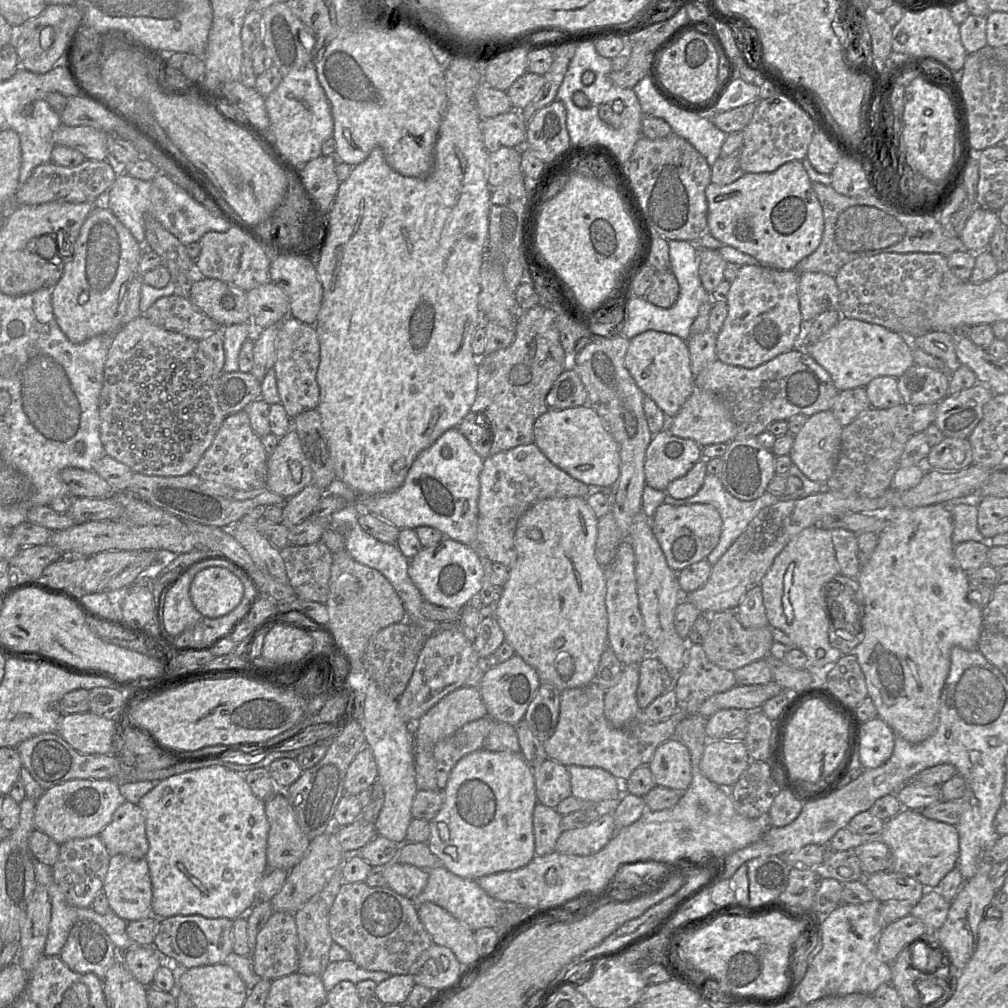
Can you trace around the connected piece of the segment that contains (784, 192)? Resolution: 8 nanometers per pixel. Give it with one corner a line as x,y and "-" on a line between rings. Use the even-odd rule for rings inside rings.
789,161
771,173
744,173
728,185
710,183
705,189
707,200
707,232
722,245
752,256
765,267
794,270
805,257
820,245
824,231
822,207
802,161

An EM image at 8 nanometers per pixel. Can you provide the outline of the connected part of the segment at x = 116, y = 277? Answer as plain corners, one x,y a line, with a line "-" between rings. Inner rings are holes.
97,204
83,223
62,276
51,289
53,314
62,332
72,343
104,334
117,333
126,311
129,283
138,276
144,245
133,237
113,212

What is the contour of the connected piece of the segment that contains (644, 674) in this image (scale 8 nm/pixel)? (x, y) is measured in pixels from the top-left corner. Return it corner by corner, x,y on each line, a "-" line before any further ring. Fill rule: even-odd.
646,655
639,662
639,683
636,691
639,708
645,709
658,696
673,688
674,680
654,655

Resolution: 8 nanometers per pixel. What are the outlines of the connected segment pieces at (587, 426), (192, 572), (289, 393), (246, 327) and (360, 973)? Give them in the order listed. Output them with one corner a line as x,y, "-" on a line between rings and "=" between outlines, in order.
589,405
548,410
534,424
534,443
554,465
585,485
611,488
619,478
618,444
=
207,561
190,568
168,591
164,602
163,626
170,636
177,636
194,626
202,614
194,606
190,597
190,586
195,575
209,567
221,567
222,561
=
288,316
278,324
276,338
276,359
273,366
277,390
289,418
293,419
303,411
316,409
319,403
317,370
320,361
320,347
314,325
308,325
=
249,321
222,327
221,333
225,353
223,372
236,372
239,370
239,352
241,346
256,331
253,324
=
344,960
329,963
321,975
321,979
325,991
328,993
342,981
350,981
356,985
361,981
372,980
379,984
391,976
388,972
365,970
353,960

